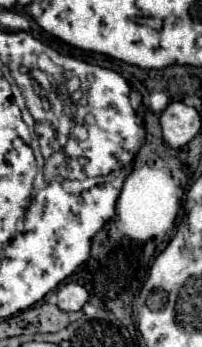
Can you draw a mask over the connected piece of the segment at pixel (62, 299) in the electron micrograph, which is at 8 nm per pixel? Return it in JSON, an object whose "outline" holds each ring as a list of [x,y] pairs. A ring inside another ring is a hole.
{"outline":[[[67,283],[59,289],[57,297],[59,297],[59,309],[61,311],[79,311],[87,303],[89,293],[79,283]]]}

